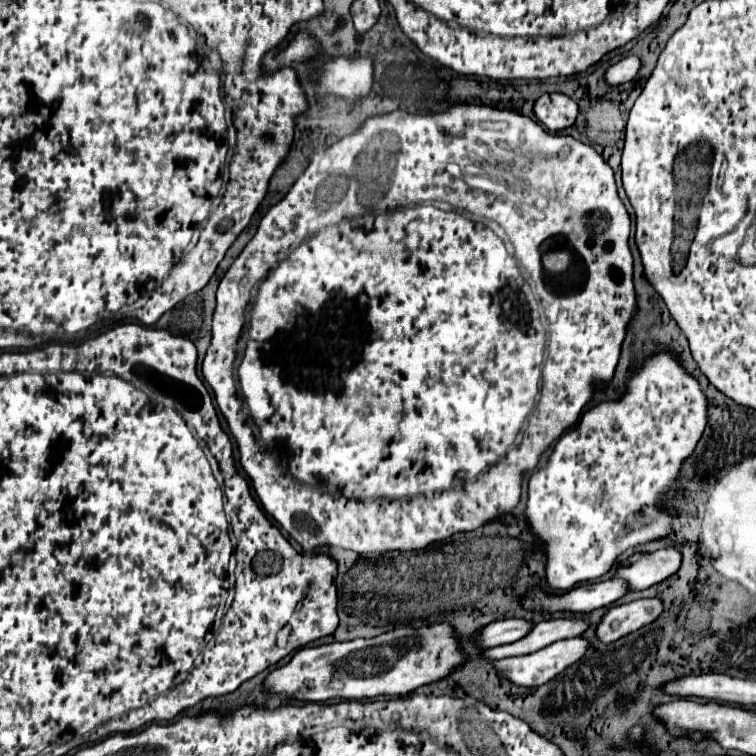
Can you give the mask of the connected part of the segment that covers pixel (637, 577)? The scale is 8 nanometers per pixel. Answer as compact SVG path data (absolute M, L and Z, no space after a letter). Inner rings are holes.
M673 547L659 549L655 553L635 553L617 569L615 577L625 579L633 591L649 589L677 573L681 559L683 555Z

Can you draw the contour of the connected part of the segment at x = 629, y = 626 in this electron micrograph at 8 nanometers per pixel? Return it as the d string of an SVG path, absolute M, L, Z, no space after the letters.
M639 599L631 601L619 607L609 609L609 613L603 617L601 625L597 627L597 639L603 643L613 643L649 623L653 623L663 611L663 603L653 599Z

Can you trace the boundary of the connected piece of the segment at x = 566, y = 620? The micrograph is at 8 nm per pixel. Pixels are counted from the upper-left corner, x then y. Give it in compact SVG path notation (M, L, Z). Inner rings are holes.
M561 617L561 619L541 621L521 641L501 645L501 647L493 647L485 655L489 659L505 659L505 657L513 657L513 655L529 655L529 653L535 653L535 651L539 651L539 649L555 643L555 641L579 637L589 629L589 625L591 625L589 619L579 619L579 617Z

